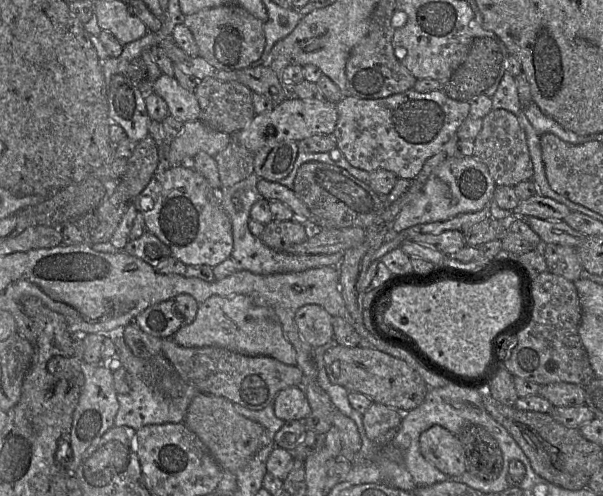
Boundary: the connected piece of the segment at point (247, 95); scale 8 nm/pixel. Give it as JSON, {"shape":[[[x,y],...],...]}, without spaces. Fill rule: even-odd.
{"shape":[[[205,78],[195,90],[200,119],[209,127],[233,135],[246,128],[257,115],[253,91],[239,81]]]}

